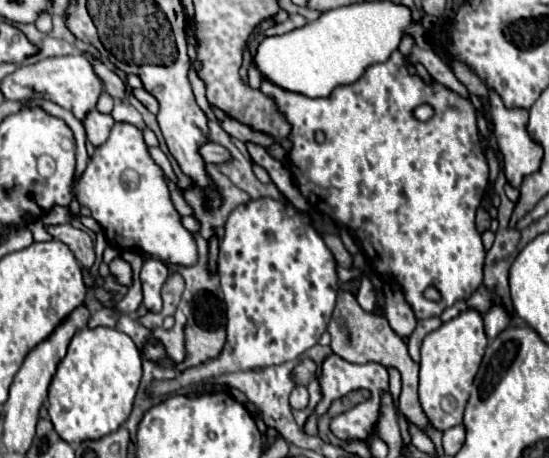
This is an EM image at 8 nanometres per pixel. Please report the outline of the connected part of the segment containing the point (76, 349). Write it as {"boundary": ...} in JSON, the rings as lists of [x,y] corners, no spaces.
{"boundary":[[[83,328],[79,330],[67,350],[67,356],[59,362],[57,372],[49,386],[49,418],[57,434],[69,442],[99,440],[101,436],[115,432],[131,414],[133,400],[141,382],[141,352],[133,340],[117,328]]]}

